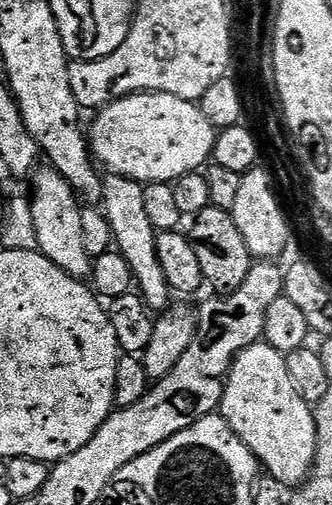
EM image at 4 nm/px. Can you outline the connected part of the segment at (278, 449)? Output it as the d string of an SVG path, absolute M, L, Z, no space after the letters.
M263 341L250 345L238 353L232 361L228 377L224 380L224 396L218 414L230 425L237 437L254 453L257 464L267 474L289 485L299 485L312 473L312 462L316 456L316 416L313 408L294 389L290 373L286 373L286 361L281 351Z

